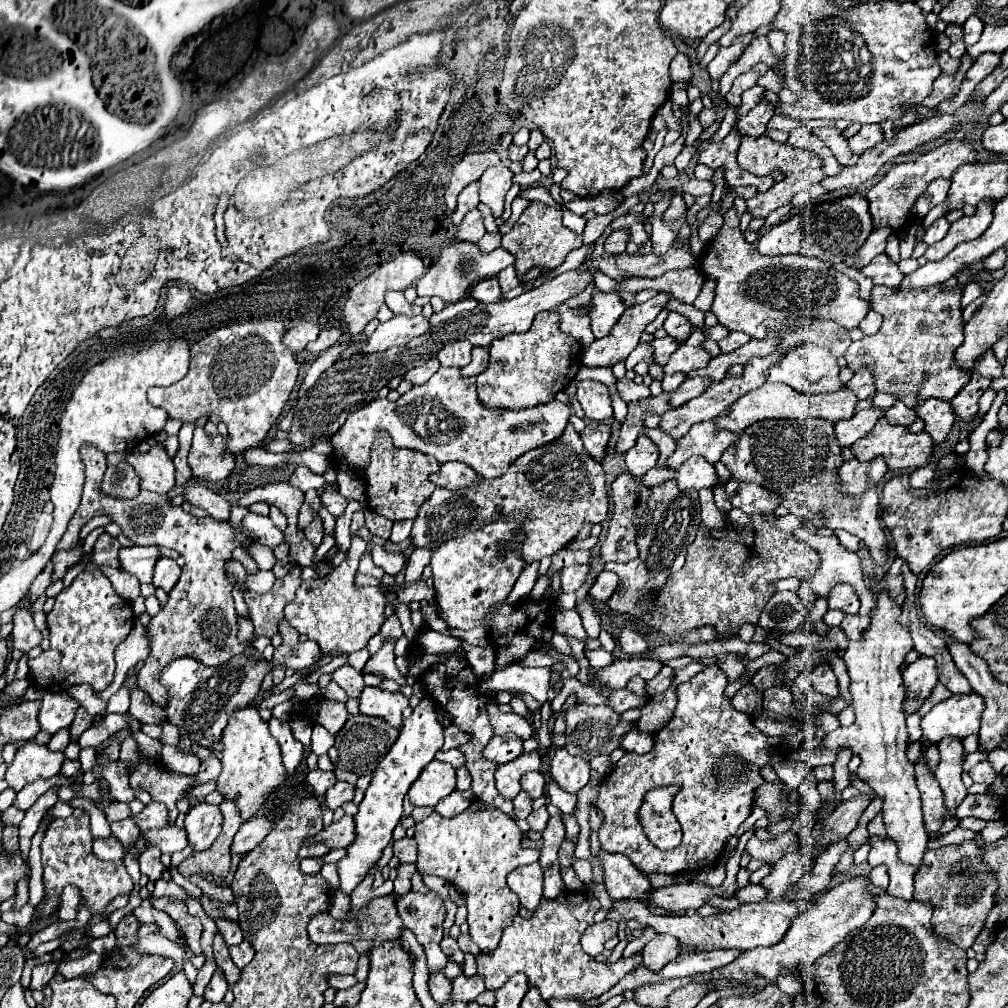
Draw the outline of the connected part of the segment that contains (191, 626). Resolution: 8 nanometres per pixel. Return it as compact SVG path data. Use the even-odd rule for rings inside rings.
M84 446L82 460L86 464L86 482L82 492L82 502L76 514L72 516L68 530L58 542L58 550L74 548L78 544L80 528L98 514L108 514L116 524L120 524L122 532L138 546L168 546L178 550L186 566L182 568L180 582L170 590L170 598L166 606L150 620L146 626L146 636L150 642L150 656L144 660L144 666L138 670L138 688L144 690L152 702L164 706L166 704L166 688L160 684L158 676L166 664L180 656L192 656L206 666L220 666L228 662L232 656L244 652L244 646L238 642L236 632L236 610L232 598L232 584L224 576L224 562L232 558L232 550L242 546L250 534L242 526L222 524L210 516L196 518L184 512L182 508L172 508L168 504L168 496L160 496L154 492L140 492L136 500L116 500L112 496L102 494L100 480L106 470L106 454L96 450L94 446ZM222 640L222 644L218 644Z

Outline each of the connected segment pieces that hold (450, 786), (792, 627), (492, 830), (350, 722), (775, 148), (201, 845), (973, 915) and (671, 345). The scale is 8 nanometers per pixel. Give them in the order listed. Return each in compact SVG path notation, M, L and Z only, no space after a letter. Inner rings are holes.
M432 760L410 786L408 798L414 806L436 806L456 788L456 774L450 764Z
M776 592L772 600L766 604L758 624L766 630L796 632L804 624L806 616L808 608L796 592Z
M472 800L470 806L454 818L442 818L438 812L432 812L416 824L418 872L440 876L466 894L470 936L482 952L490 952L498 946L504 928L512 924L520 908L520 900L508 888L506 876L518 866L536 862L540 856L538 850L522 848L520 838L522 832L510 816L480 800Z
M362 714L348 716L344 728L334 736L334 746L330 748L328 756L330 756L332 764L336 766L336 770L348 770L348 772L354 772L354 774L362 776L366 772L376 770L380 760L386 756L390 746L396 742L398 734L400 734L400 728L390 728L386 724L386 720L366 718Z
M762 134L758 140L750 140L750 136L740 136L740 148L738 148L738 156L740 161L737 161L740 167L748 170L750 174L756 176L772 176L774 170L778 170L780 174L792 174L792 172L802 172L806 168L820 168L822 162L820 158L810 152L810 150L802 150L802 148L792 148L790 144L778 144L772 138L768 138L766 134Z
M198 802L188 810L184 828L188 834L188 844L194 848L194 852L204 852L212 846L212 842L220 834L220 824L222 824L222 814L218 806Z
M964 842L960 846L944 846L936 850L928 850L924 854L922 866L914 874L914 898L930 900L934 906L932 914L932 930L936 936L950 940L960 948L970 948L974 938L984 928L986 916L994 906L996 880L988 874L986 864L982 864L982 852L976 842ZM968 858L972 864L966 870L958 868L958 862ZM952 872L952 874L950 874Z
M666 336L666 338L660 338L660 340L652 340L652 346L654 346L654 360L664 366L668 362L668 356L680 346L678 340L674 340L672 336Z

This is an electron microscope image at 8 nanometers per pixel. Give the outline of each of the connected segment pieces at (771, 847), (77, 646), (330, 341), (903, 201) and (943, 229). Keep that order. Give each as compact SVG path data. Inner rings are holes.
M792 830L782 832L778 836L770 836L770 840L760 840L758 836L752 836L746 844L746 850L754 860L762 860L764 864L772 866L782 856L798 850L798 836Z
M92 570L92 572L82 572L80 576L74 578L70 586L66 586L58 596L54 608L46 614L46 622L50 624L50 648L42 652L38 658L30 658L30 678L34 686L42 692L66 692L68 688L76 684L90 684L94 692L104 690L112 680L114 680L114 650L120 642L126 640L128 632L132 630L134 624L134 612L128 600L120 598L110 580L106 578L104 572Z
M322 328L318 338L314 342L310 342L306 346L306 350L312 352L312 354L320 354L320 352L328 350L330 346L334 346L340 340L340 336L342 336L342 332L338 328Z
M948 140L946 144L942 144L942 146L926 152L922 156L918 156L916 160L894 164L892 170L878 184L874 184L868 190L866 200L868 200L868 206L870 206L874 228L890 228L892 230L892 234L888 236L888 244L886 244L886 256L890 256L892 262L900 260L898 234L912 220L910 208L914 206L914 200L918 200L918 196L922 192L926 192L928 184L934 178L952 178L952 175L959 166L970 164L970 162L976 162L976 150L974 150L974 146L970 142L964 142L964 140Z
M942 216L942 218L938 218L928 230L926 230L926 236L924 236L924 242L926 244L936 244L938 240L942 240L944 236L946 236L946 232L948 232L948 228L950 228L950 222Z

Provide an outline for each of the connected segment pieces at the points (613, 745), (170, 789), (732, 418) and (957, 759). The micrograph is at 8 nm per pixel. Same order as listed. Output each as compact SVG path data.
M574 704L564 712L566 720L566 746L567 751L574 756L582 756L586 760L600 756L600 754L610 754L620 746L620 738L632 728L630 722L622 722L620 714L616 714L612 708L598 704L598 706L586 706L586 704Z
M142 756L142 762L138 768L130 770L130 786L132 788L144 788L150 792L152 800L162 802L168 806L168 826L174 824L178 810L176 810L176 802L180 798L184 798L184 792L192 786L194 776L180 776L180 774L172 774L168 770L162 770L158 764L148 762Z
M762 384L758 390L748 392L746 396L740 396L740 400L736 400L730 406L730 414L722 414L714 418L714 424L718 424L718 428L726 428L730 432L742 432L746 426L764 420L764 418L800 418L800 420L812 420L812 418L826 418L828 422L836 424L838 420L850 418L854 414L854 408L858 404L858 396L854 390L850 390L848 386L842 386L838 392L832 394L802 394L798 390L792 390L786 384Z
M942 740L942 744L938 744L938 750L940 750L940 764L934 776L938 778L940 788L944 792L944 804L948 808L948 816L954 816L954 808L968 794L960 778L964 746L962 740Z

